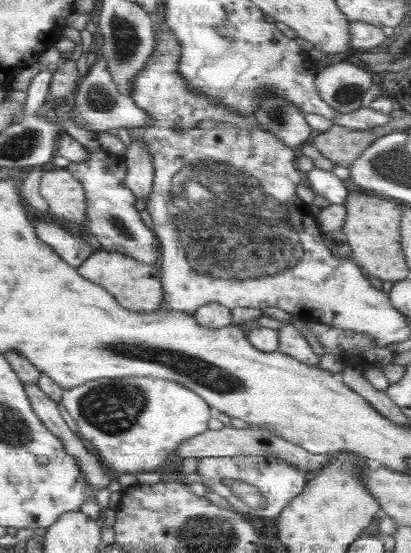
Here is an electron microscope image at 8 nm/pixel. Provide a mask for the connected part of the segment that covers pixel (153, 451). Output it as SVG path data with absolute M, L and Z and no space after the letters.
M123 376L115 379L94 379L81 384L78 387L70 390L66 389L62 392L61 404L66 407L66 410L70 413L70 416L76 421L78 427L78 436L81 439L85 439L92 443L95 450L97 450L100 464L105 464L108 468L123 474L136 475L142 472L150 472L150 470L162 470L165 466L166 454L174 454L174 450L179 444L189 440L190 437L198 436L206 432L208 427L208 421L215 415L215 412L192 390L184 388L181 384L175 383L168 379L161 379L153 376Z

